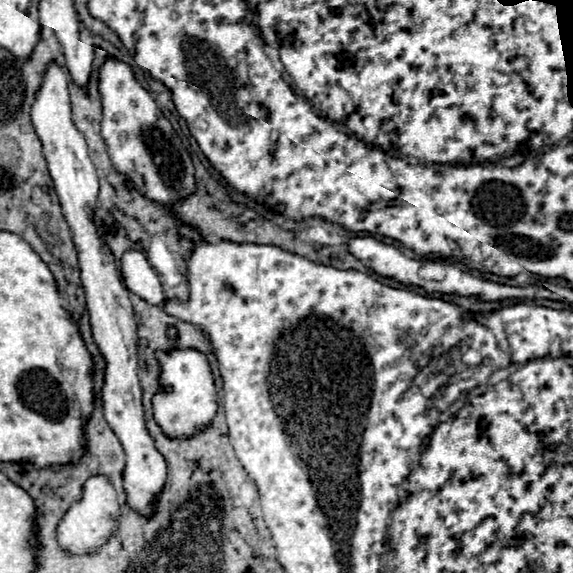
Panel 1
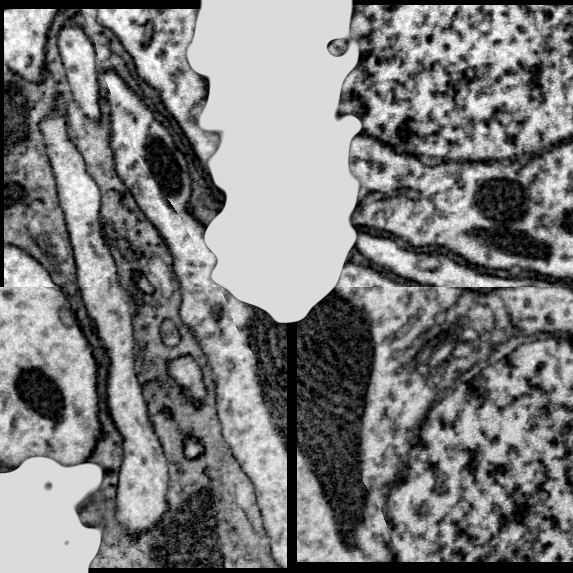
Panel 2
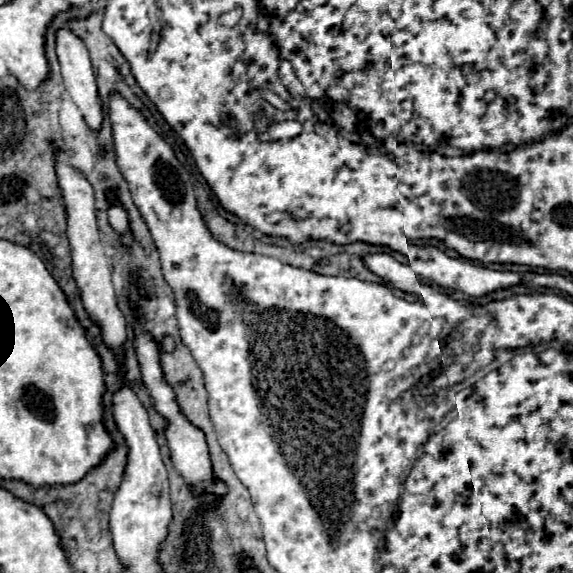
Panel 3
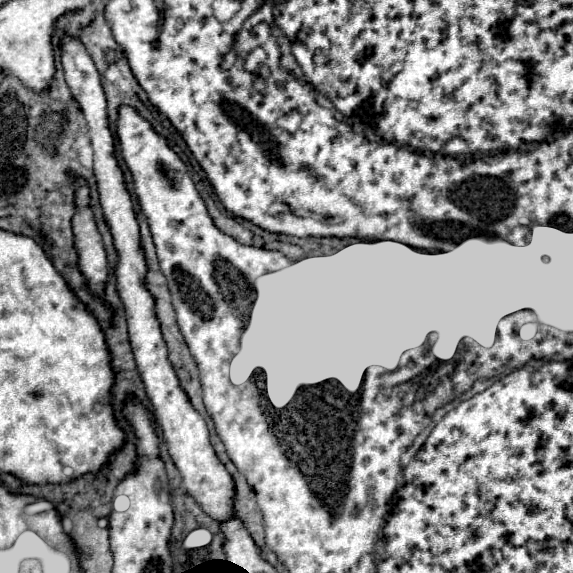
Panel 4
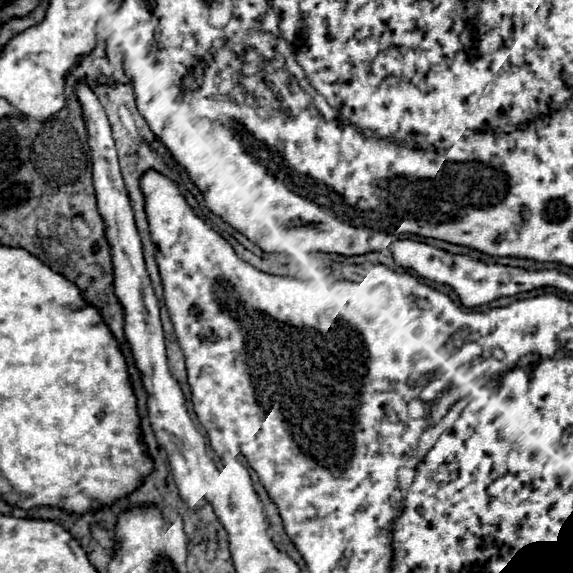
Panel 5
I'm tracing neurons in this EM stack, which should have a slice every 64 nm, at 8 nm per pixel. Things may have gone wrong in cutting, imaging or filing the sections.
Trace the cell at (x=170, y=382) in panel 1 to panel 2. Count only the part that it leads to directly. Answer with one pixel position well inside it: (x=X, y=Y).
(x=186, y=372)

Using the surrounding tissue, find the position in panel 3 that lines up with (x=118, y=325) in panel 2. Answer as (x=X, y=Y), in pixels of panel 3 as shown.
(x=116, y=333)

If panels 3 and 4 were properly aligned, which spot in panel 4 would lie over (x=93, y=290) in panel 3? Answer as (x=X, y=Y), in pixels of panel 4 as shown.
(x=91, y=280)

